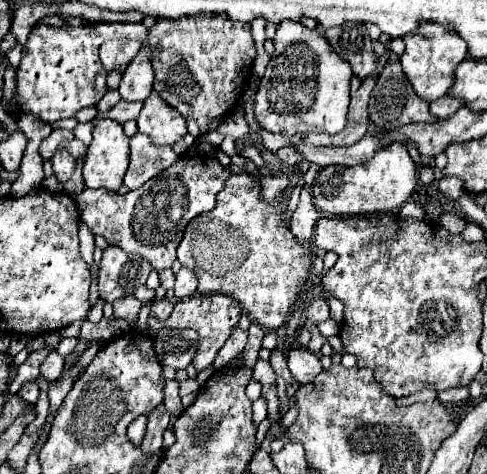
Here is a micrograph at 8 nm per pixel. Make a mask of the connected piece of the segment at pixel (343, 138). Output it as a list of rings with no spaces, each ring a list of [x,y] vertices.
[[[372,74],[372,78],[366,78],[362,86],[352,94],[352,102],[350,102],[352,108],[348,110],[348,124],[342,132],[334,136],[308,134],[304,142],[314,144],[314,146],[352,146],[356,144],[368,132],[368,100],[376,84],[376,78],[378,74]]]

